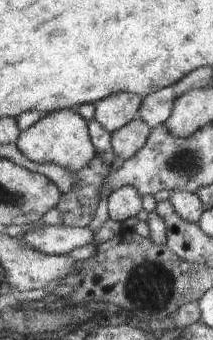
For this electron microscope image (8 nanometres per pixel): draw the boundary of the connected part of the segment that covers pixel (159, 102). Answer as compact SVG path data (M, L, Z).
M173 86L151 92L142 98L140 118L151 128L164 124L171 115L176 100Z

